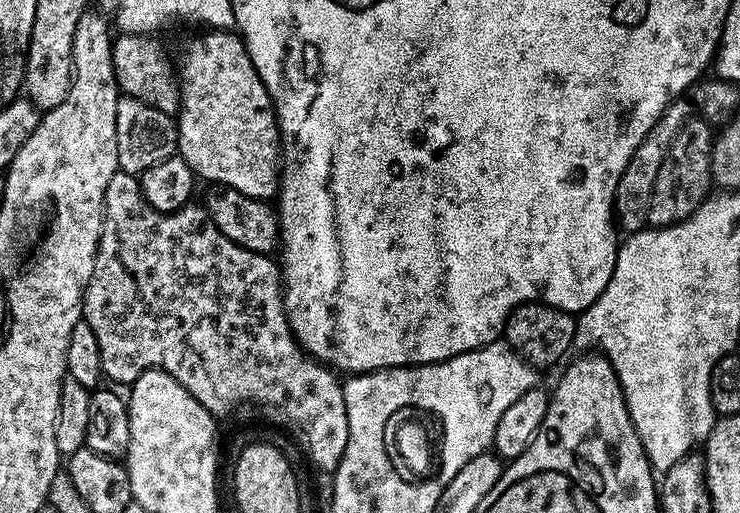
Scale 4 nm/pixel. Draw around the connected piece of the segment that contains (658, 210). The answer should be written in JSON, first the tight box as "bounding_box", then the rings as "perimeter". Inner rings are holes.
{"bounding_box":[647,118,714,228],"perimeter":[[[689,118],[672,138],[668,148],[668,156],[664,165],[658,170],[658,178],[654,178],[652,199],[648,206],[647,223],[654,228],[665,228],[689,220],[714,188],[712,179],[712,145],[714,128],[703,118]]]}

